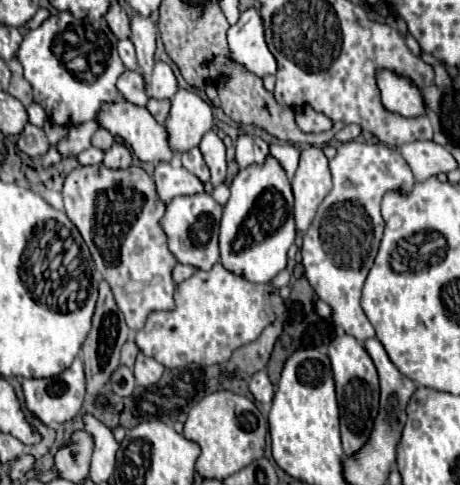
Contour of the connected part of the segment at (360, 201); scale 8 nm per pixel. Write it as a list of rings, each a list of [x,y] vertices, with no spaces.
[[[343,143],[337,149],[337,155],[329,161],[329,169],[333,175],[333,189],[319,205],[315,219],[303,237],[303,267],[317,297],[331,305],[333,321],[341,325],[345,333],[363,343],[365,339],[375,337],[375,329],[359,301],[363,283],[383,237],[383,217],[379,209],[381,197],[389,189],[409,193],[415,179],[401,153],[383,143]]]

